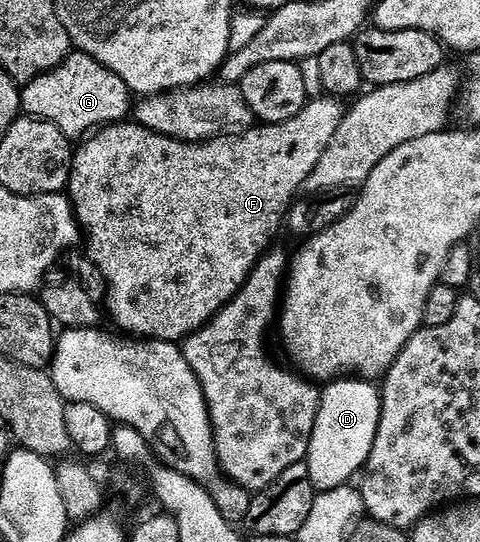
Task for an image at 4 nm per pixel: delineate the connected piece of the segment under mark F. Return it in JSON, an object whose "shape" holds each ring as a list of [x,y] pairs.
{"shape":[[[321,97],[322,99],[311,98],[307,103],[302,106],[300,113],[296,113],[296,117],[292,117],[288,121],[283,123],[267,123],[265,125],[254,125],[249,129],[239,130],[237,133],[223,133],[215,138],[205,141],[187,141],[184,139],[176,139],[173,135],[161,135],[155,131],[150,131],[149,128],[143,127],[141,123],[137,121],[123,121],[121,123],[111,123],[91,134],[89,138],[85,140],[86,143],[81,148],[80,146],[74,152],[74,161],[70,165],[70,186],[68,188],[68,198],[70,200],[70,206],[74,209],[74,218],[78,221],[81,234],[86,234],[86,247],[90,260],[98,266],[100,273],[106,278],[106,298],[108,300],[108,315],[109,318],[114,318],[114,323],[119,332],[125,333],[130,337],[137,337],[139,339],[163,339],[165,343],[178,343],[185,340],[187,335],[191,335],[192,332],[198,331],[203,325],[211,319],[222,306],[228,302],[228,300],[240,290],[243,284],[246,283],[246,278],[250,275],[250,271],[258,263],[259,259],[266,254],[270,243],[274,239],[274,234],[278,231],[278,226],[283,226],[284,216],[287,214],[288,208],[295,200],[294,193],[303,185],[307,184],[310,175],[316,169],[316,165],[320,163],[320,157],[324,157],[324,149],[328,149],[328,145],[332,141],[332,137],[336,137],[336,129],[340,129],[340,121],[344,114],[344,106],[342,107],[343,100],[338,97]]]}

